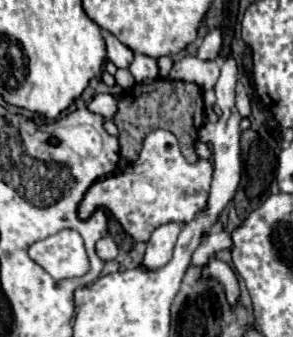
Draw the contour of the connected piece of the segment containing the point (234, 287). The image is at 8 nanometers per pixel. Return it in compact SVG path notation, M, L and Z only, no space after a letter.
M210 256L208 264L204 268L206 268L206 272L202 272L202 276L210 276L210 280L218 280L218 284L222 284L222 288L224 288L230 308L234 308L238 304L240 286L238 286L238 278L232 272L232 268L216 256Z

